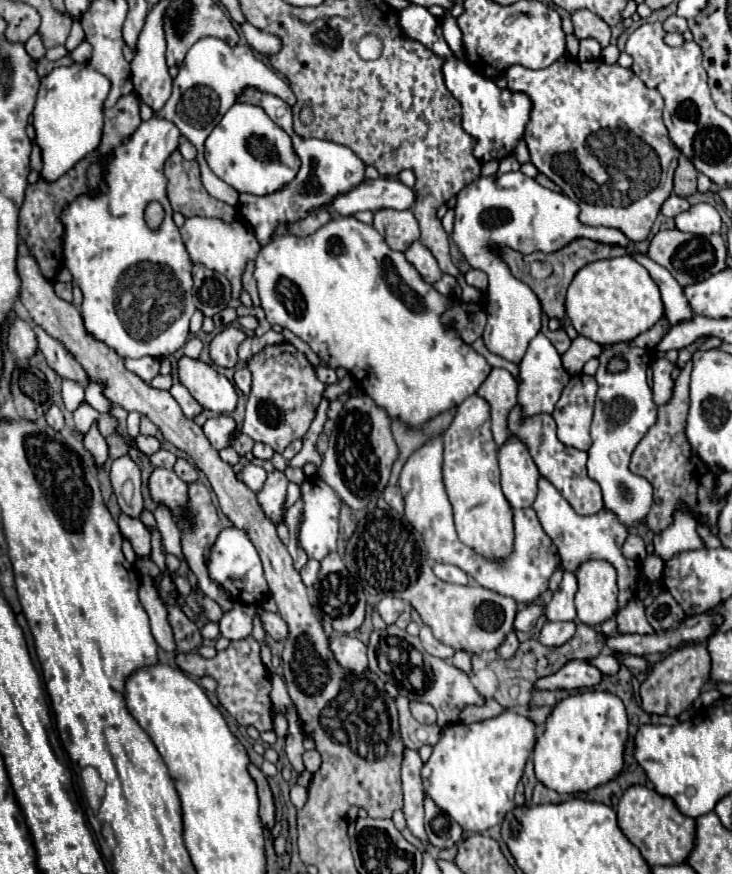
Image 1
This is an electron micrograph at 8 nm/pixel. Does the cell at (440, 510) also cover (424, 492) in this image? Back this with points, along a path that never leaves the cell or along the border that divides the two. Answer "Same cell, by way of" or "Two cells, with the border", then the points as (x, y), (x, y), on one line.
Same cell, by way of (431, 501)

